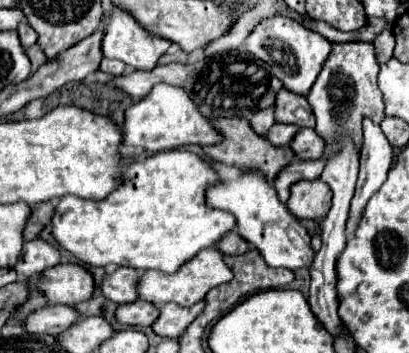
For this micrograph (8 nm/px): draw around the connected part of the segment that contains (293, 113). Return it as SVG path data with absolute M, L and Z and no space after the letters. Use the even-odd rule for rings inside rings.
M282 88L276 94L274 116L276 116L276 122L282 122L282 124L296 124L298 128L314 128L314 114L310 112L308 100L286 88Z

